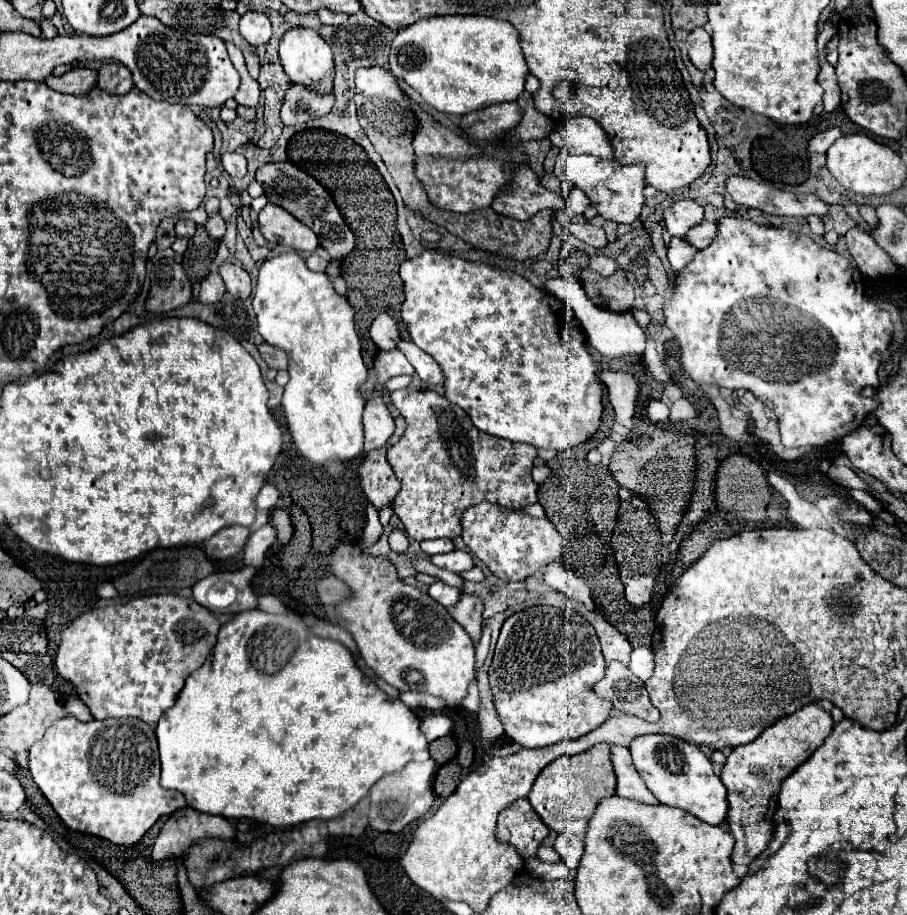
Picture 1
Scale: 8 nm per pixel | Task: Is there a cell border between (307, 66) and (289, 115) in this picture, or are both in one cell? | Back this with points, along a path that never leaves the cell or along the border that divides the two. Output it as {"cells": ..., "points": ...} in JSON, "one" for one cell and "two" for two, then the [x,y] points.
{"cells":"two","points":[[291,85],[305,86],[307,89],[311,90],[311,93],[316,93],[320,96],[325,96],[333,93]]}

